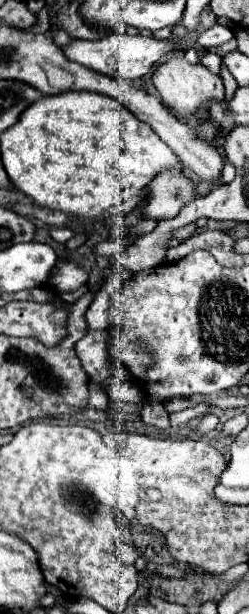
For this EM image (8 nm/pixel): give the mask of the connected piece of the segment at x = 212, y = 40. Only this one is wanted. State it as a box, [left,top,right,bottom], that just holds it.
[197,25,233,49]

